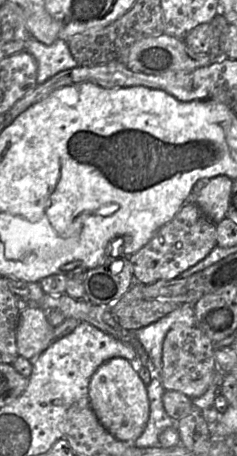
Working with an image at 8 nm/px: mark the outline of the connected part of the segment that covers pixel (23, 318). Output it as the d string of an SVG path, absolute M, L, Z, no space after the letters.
M23 305L16 331L19 356L35 359L57 340L54 339L54 328L48 323L44 309L36 305Z

